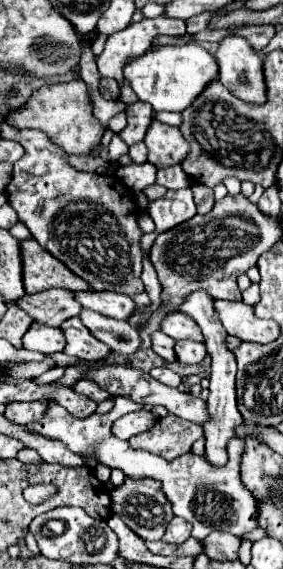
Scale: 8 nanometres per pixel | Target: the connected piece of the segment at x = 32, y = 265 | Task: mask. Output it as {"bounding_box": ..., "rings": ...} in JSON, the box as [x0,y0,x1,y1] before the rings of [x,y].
{"bounding_box":[20,237,88,293],"rings":[[[32,237],[20,241],[22,251],[22,273],[26,293],[38,293],[52,287],[62,287],[68,291],[88,291],[88,283],[64,267],[56,257],[38,245]]]}

